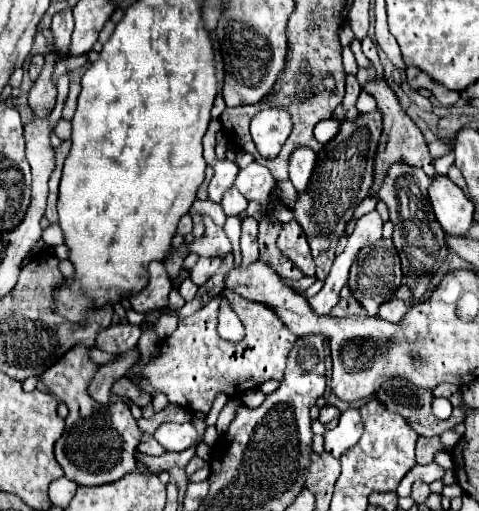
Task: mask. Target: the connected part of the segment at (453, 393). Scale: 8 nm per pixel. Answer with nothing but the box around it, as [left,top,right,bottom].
[434,384,462,406]

